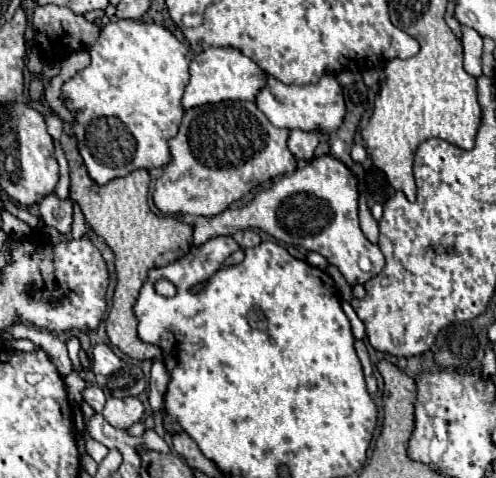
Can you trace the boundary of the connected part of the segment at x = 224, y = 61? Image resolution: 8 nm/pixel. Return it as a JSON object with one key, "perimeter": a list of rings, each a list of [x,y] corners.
{"perimeter":[[[232,46],[208,48],[190,62],[190,82],[182,96],[182,108],[190,110],[202,104],[214,104],[222,100],[254,100],[258,90],[264,86],[264,72],[240,50]]]}

